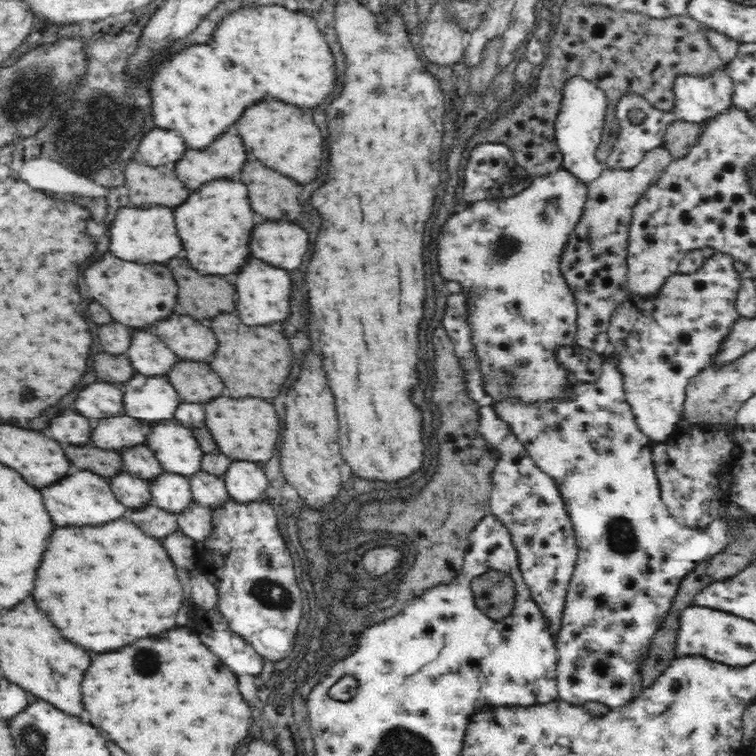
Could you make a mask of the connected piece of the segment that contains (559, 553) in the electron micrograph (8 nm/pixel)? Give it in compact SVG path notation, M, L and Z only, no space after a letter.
M484 402L479 410L482 435L497 448L499 454L492 474L494 490L489 500L489 504L492 504L491 512L508 527L518 549L523 580L526 580L534 601L542 606L544 614L552 620L554 630L558 630L564 600L568 594L568 582L578 556L572 522L554 480L532 462L524 445L510 433L507 424L497 417L488 402Z

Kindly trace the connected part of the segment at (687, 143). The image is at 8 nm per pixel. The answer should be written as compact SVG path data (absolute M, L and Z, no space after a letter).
M674 121L666 128L663 145L670 150L674 158L681 159L690 152L690 148L698 144L702 132L704 132L704 128L701 123Z

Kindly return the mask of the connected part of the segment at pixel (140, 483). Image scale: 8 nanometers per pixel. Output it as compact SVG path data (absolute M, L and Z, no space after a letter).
M120 474L120 476L112 478L110 484L112 484L112 490L114 490L116 498L126 508L144 510L152 502L152 494L150 494L148 484L140 478L134 478L132 474Z

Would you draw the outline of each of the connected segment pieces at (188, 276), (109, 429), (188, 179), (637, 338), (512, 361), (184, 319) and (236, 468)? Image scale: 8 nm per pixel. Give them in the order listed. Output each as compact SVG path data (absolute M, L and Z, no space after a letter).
M174 258L166 266L174 272L180 284L180 306L200 312L204 318L214 318L220 312L236 310L236 288L224 278L206 278L192 270L188 260Z
M130 416L122 418L104 418L98 420L98 426L92 434L92 444L106 450L124 450L132 446L146 444L152 426Z
M224 134L206 150L188 150L176 164L178 178L186 188L200 190L212 180L230 180L242 172L246 164L246 148L238 136Z
M715 251L710 258L705 259L698 272L688 274L680 271L673 274L655 298L640 300L630 296L611 319L609 339L614 345L613 354L619 359L621 371L624 373L626 401L632 407L634 419L641 432L651 440L662 443L662 440L666 440L676 430L685 399L686 383L700 369L715 364L715 359L723 352L726 338L741 318L736 307L743 275L734 268L734 261L733 255Z
M566 167L559 168L554 172L547 175L536 176L532 180L532 184L516 194L516 196L510 196L508 200L498 200L494 203L489 200L480 200L476 204L471 203L472 206L464 208L460 214L452 216L440 230L440 236L438 236L438 262L440 262L440 272L446 276L446 278L456 278L456 282L460 284L460 288L466 291L467 294L471 294L470 300L470 323L472 323L472 339L474 339L474 345L476 345L476 353L480 356L482 364L482 375L484 375L484 390L486 399L491 398L494 400L498 394L502 397L502 394L506 392L506 396L510 397L510 384L520 384L516 388L516 392L513 392L514 396L522 396L522 400L546 400L546 398L554 398L554 396L562 396L566 394L566 390L562 390L562 384L566 382L566 372L564 370L556 370L558 364L554 362L550 350L558 344L575 344L575 335L578 329L578 308L575 298L575 293L570 289L569 282L566 281L564 272L561 269L562 254L565 253L566 244L570 240L570 234L574 232L574 228L582 216L585 202L589 193L589 183L582 181L581 178L574 175L572 171L566 169Z
M174 314L168 320L158 322L156 334L178 356L186 360L202 362L202 360L208 360L218 350L216 334L190 316Z
M234 462L224 480L230 496L241 503L260 501L268 488L264 470L254 462Z

